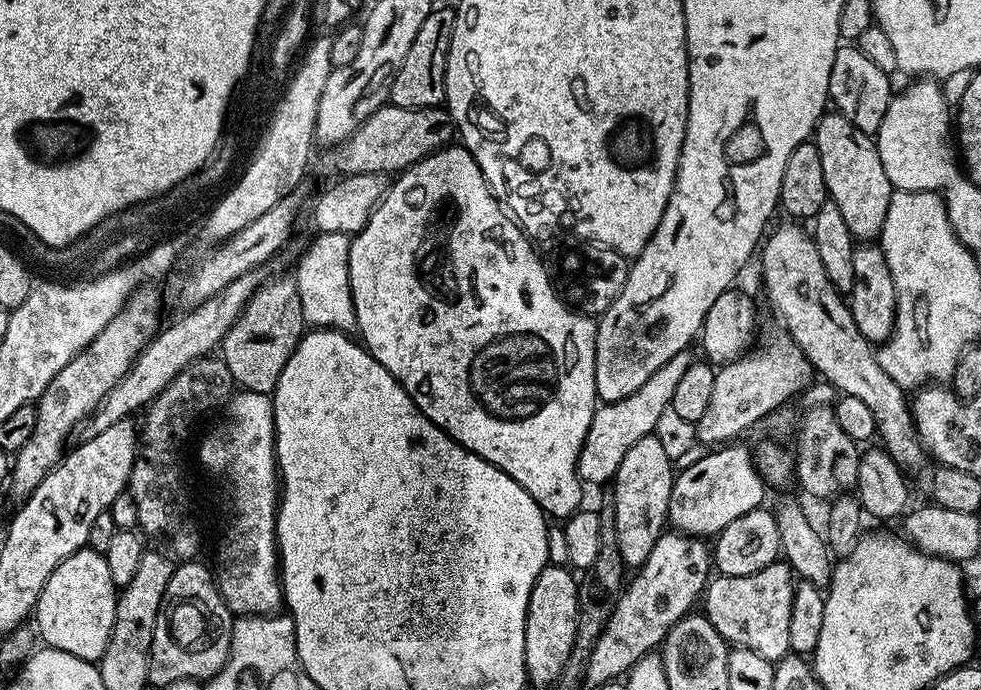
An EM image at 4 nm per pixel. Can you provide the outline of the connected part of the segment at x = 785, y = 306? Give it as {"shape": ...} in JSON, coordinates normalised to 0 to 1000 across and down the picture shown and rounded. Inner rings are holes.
{"shape":[[[803,323],[807,325],[799,325],[791,332],[788,329],[782,338],[773,365],[775,394],[779,399],[779,420],[783,426],[784,441],[791,451],[792,461],[799,468],[796,470],[798,480],[805,484],[805,490],[814,501],[818,513],[822,513],[829,535],[835,543],[837,539],[840,543],[837,546],[847,557],[853,570],[883,583],[887,600],[891,600],[896,642],[901,654],[907,658],[907,664],[911,664],[911,670],[917,680],[928,681],[928,678],[940,677],[942,667],[944,668],[944,657],[934,628],[934,614],[930,609],[930,587],[923,564],[917,562],[915,554],[911,554],[911,548],[907,548],[907,542],[899,536],[899,530],[895,530],[893,504],[888,493],[882,490],[879,478],[875,478],[869,459],[865,436],[848,413],[846,403],[842,403],[842,390],[838,387],[838,374],[834,374],[834,362],[830,357],[827,341],[821,332],[819,336],[815,332],[819,329],[814,323]]]}

